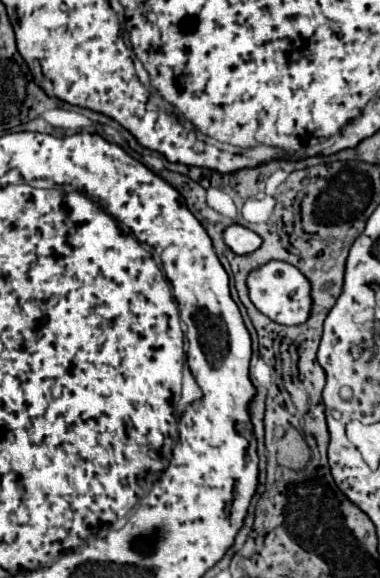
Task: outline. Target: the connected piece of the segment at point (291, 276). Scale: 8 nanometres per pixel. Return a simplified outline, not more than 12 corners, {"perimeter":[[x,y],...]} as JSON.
{"perimeter":[[280,260],[248,274],[252,304],[288,326],[312,306],[304,274]]}

